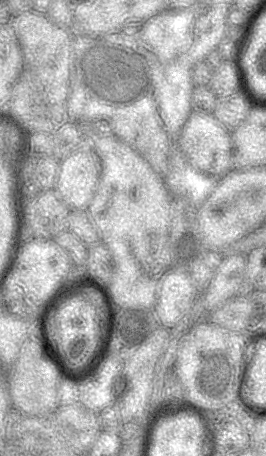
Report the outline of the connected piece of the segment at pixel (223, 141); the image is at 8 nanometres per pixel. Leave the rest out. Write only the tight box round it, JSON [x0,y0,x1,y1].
[179,111,234,177]

